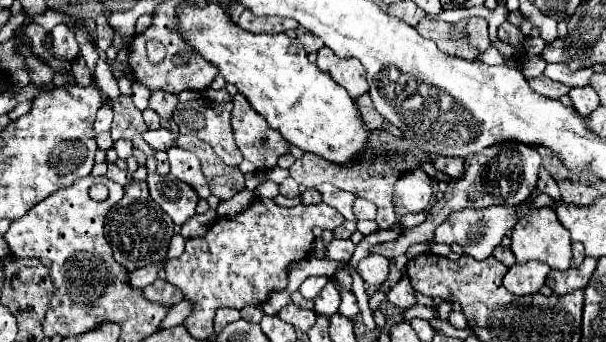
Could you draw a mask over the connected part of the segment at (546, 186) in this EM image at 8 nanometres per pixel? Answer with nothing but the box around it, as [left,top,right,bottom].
[536,170,560,204]

